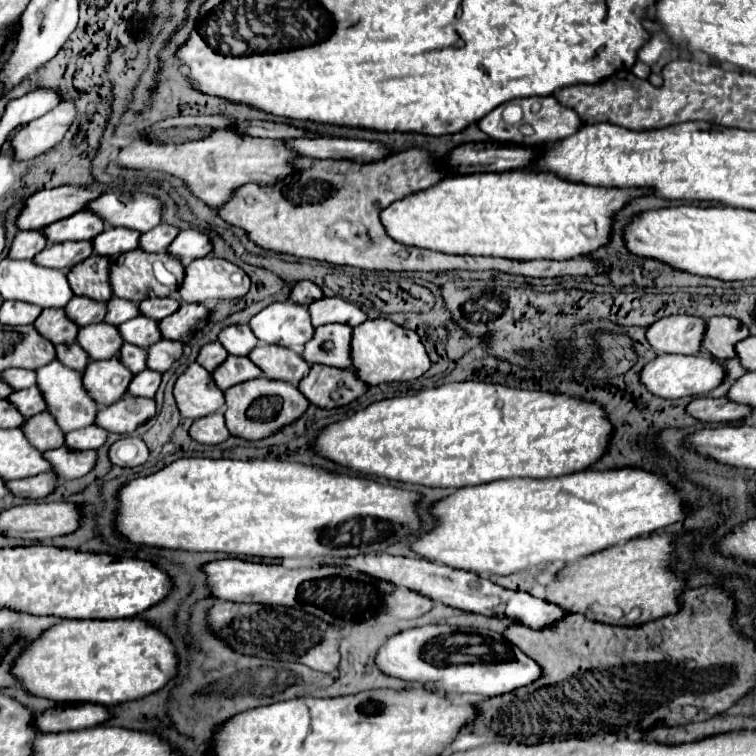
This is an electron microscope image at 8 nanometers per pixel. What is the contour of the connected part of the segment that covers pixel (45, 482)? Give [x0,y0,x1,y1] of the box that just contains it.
[8,472,58,500]

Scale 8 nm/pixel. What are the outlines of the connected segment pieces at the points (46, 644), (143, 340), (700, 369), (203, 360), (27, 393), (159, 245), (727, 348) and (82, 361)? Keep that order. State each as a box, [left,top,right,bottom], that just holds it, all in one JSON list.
[[16,618,178,706],[118,316,162,348],[640,354,726,398],[196,342,228,372],[8,386,46,418],[140,222,180,252],[704,316,746,360],[56,342,90,372]]

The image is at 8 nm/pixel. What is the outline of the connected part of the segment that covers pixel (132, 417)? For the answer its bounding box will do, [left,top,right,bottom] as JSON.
[96,394,156,434]

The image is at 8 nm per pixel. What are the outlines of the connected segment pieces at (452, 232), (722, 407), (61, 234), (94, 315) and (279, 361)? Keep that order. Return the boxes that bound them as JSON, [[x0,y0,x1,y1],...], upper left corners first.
[[382,170,652,260],[686,398,752,422],[44,210,104,242],[64,296,108,326],[248,344,310,384]]

